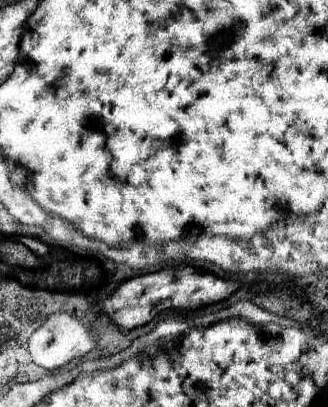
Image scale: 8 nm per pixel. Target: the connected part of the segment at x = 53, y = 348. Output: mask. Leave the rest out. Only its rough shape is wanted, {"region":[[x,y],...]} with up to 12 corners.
{"region":[[55,312],[29,338],[31,360],[57,370],[95,340],[67,312]]}

